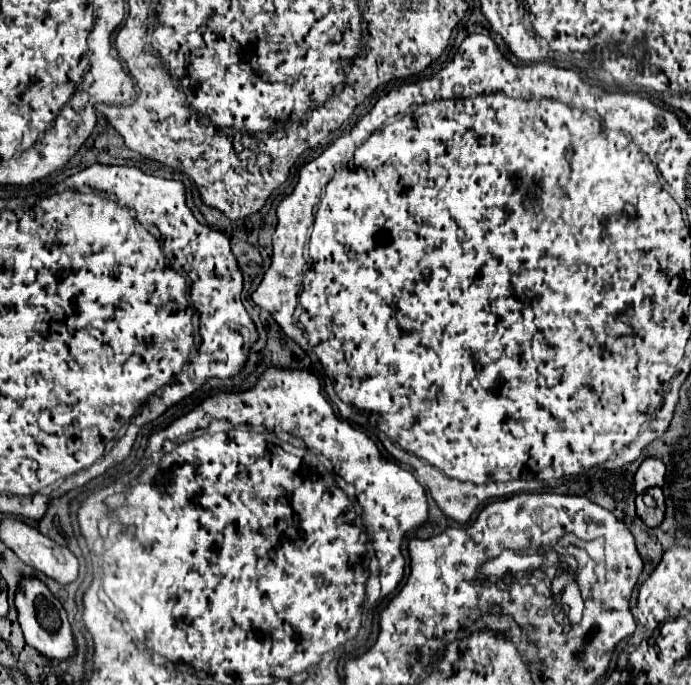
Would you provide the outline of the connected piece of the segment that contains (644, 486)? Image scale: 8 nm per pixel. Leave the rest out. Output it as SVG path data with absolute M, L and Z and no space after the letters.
M646 458L634 476L636 494L644 494L648 488L654 488L654 486L660 488L664 484L664 474L666 474L666 468L662 460Z

